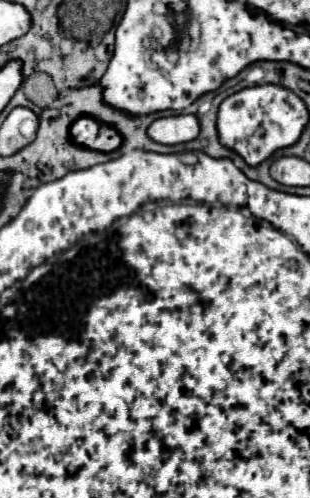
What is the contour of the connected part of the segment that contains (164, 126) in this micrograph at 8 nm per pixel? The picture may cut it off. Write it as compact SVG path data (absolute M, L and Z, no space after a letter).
M167 116L157 118L149 128L147 136L153 142L175 146L189 140L195 140L199 136L199 122L197 116Z

